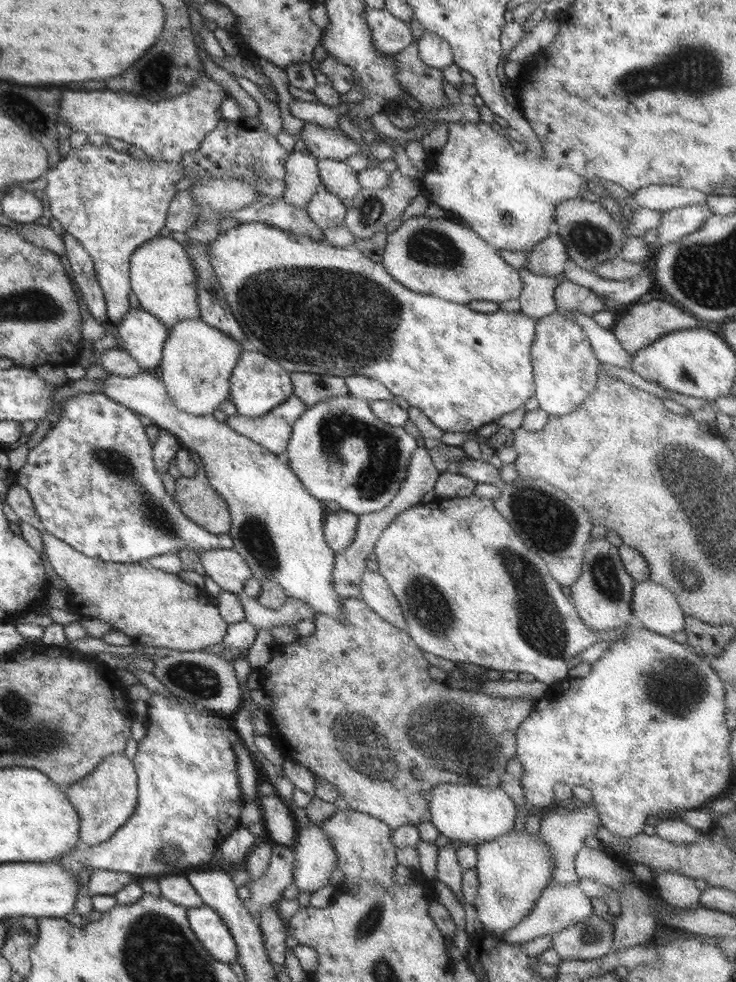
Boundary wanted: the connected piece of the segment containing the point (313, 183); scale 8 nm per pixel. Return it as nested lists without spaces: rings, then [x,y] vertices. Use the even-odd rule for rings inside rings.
[[[290,152],[285,166],[286,190],[282,197],[294,208],[306,209],[311,197],[322,187],[317,162],[309,152]]]

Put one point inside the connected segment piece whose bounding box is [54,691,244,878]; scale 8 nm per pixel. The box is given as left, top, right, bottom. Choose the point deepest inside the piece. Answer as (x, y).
(189, 799)

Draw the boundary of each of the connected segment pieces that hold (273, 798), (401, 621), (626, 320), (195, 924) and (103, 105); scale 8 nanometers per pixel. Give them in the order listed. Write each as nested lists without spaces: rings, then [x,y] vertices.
[[[277,793],[261,796],[257,801],[262,810],[264,826],[275,844],[294,846],[298,827],[289,805]]]
[[[367,571],[360,581],[361,599],[376,611],[386,622],[402,631],[407,630],[407,622],[389,584],[378,572]]]
[[[652,299],[649,302],[638,302],[638,305],[630,307],[628,314],[618,317],[612,331],[624,350],[627,353],[634,354],[650,346],[665,334],[686,328],[696,328],[696,326],[698,326],[696,318],[688,316],[678,305],[667,303],[661,299]]]
[[[207,905],[188,908],[188,923],[194,934],[194,939],[214,958],[224,964],[236,965],[238,949],[232,939],[228,926],[220,916]]]
[[[203,74],[198,77],[188,92],[172,98],[146,99],[138,92],[74,92],[66,90],[60,98],[57,122],[64,122],[72,132],[84,132],[112,136],[138,146],[154,160],[179,162],[186,151],[197,149],[208,131],[223,124],[220,103],[230,94]]]

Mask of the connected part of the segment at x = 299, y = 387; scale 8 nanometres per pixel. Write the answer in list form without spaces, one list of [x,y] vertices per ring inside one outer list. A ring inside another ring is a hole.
[[[292,372],[290,376],[293,394],[304,402],[307,408],[312,408],[319,402],[326,402],[335,396],[350,395],[345,379],[339,376],[300,372]]]

